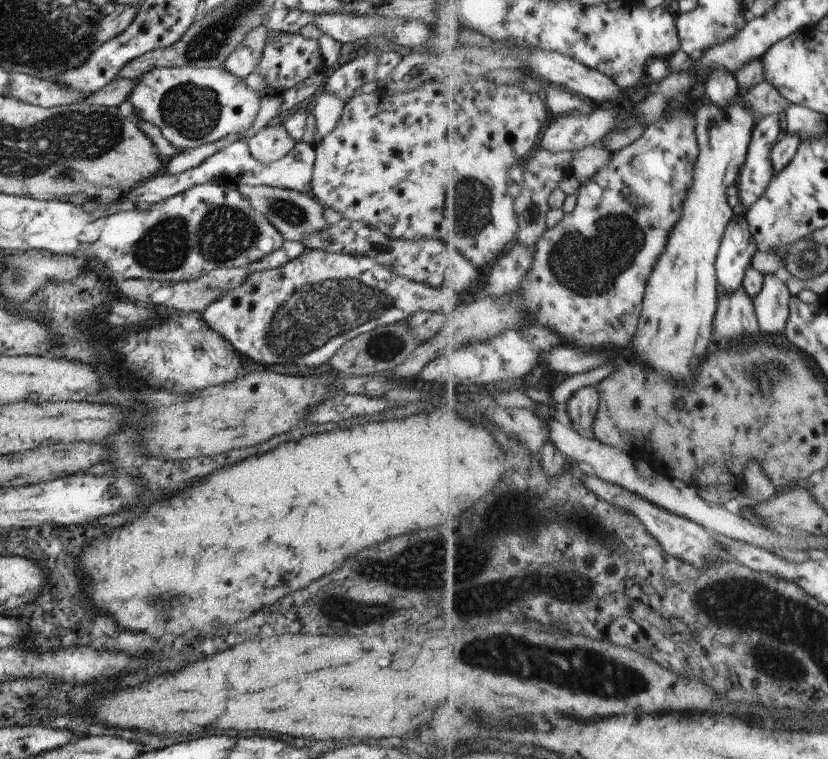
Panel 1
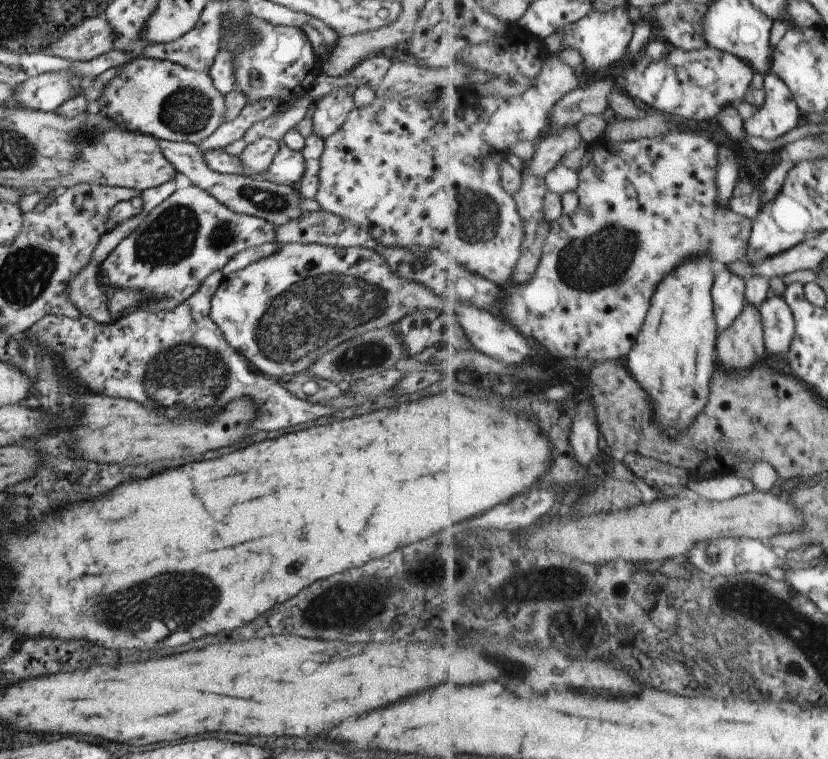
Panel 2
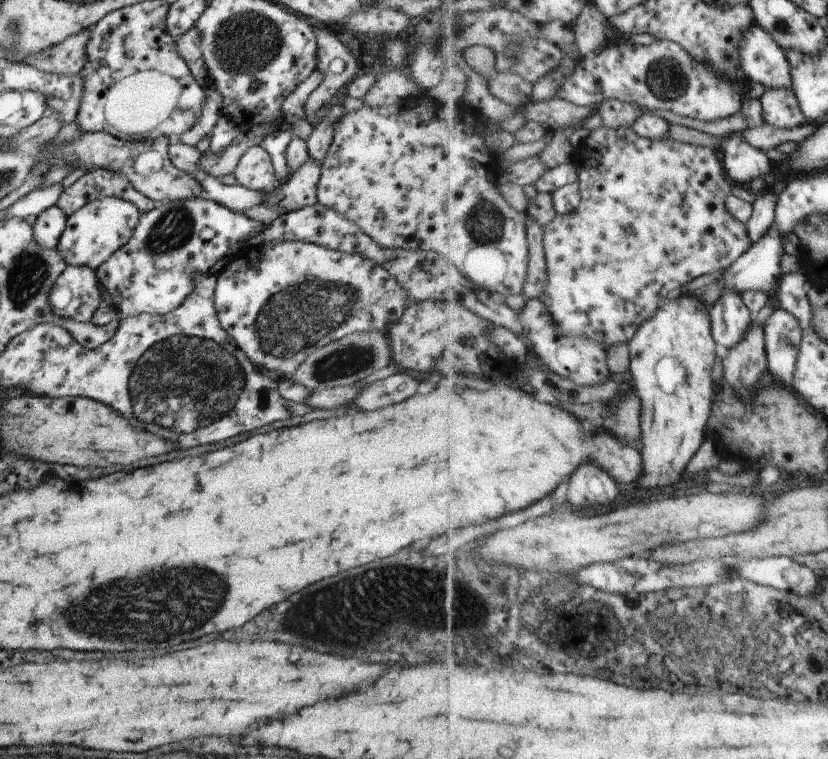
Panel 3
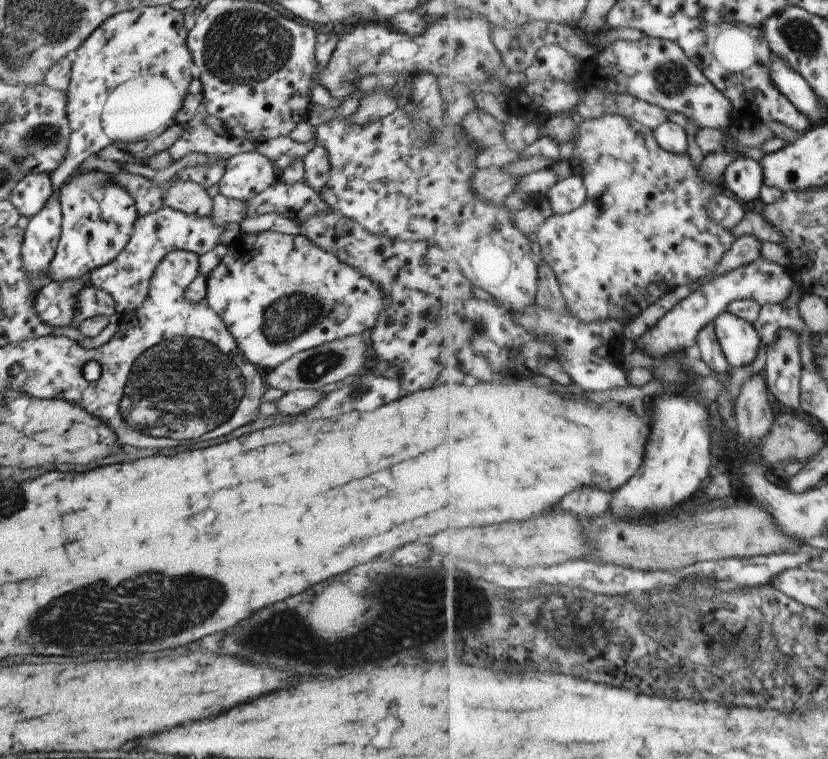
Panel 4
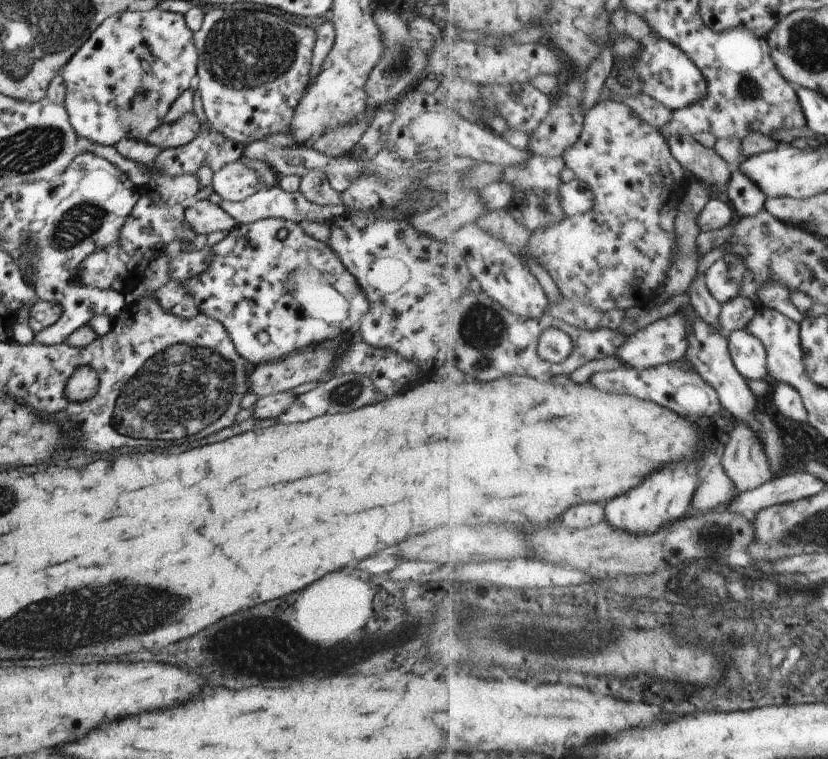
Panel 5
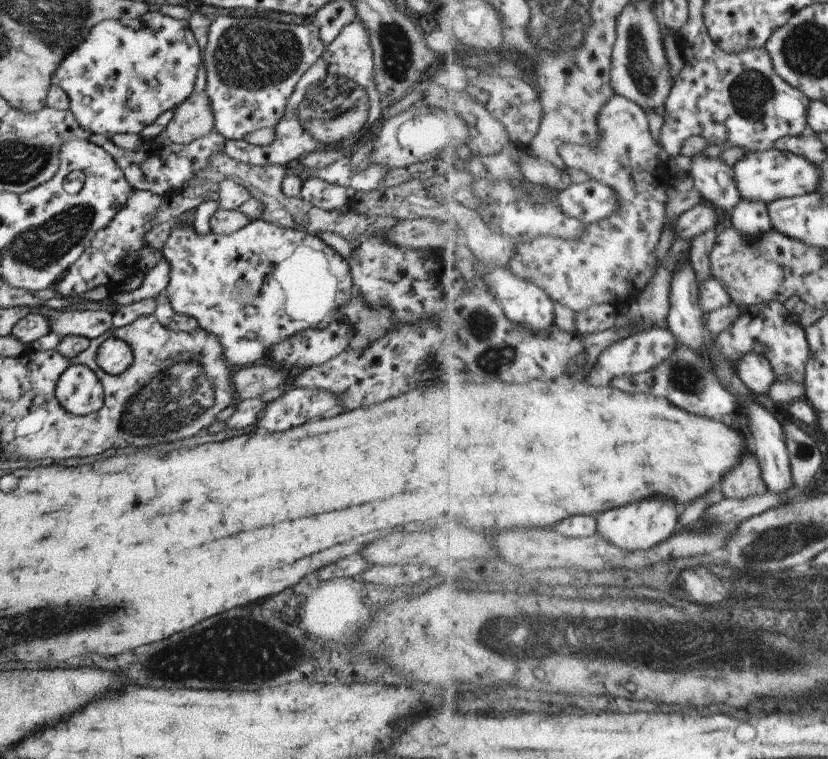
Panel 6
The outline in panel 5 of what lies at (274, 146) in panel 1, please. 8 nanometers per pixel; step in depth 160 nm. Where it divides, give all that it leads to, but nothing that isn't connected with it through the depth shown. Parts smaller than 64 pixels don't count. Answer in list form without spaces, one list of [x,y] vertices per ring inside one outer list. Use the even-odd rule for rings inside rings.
[[[241,159],[233,160],[213,172],[211,188],[221,200],[241,201],[263,188],[257,174],[247,168]]]

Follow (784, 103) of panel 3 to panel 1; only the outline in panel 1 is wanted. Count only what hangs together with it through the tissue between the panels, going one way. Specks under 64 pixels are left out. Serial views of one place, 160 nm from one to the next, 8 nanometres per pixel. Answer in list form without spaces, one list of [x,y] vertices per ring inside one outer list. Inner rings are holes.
[[[767,115],[761,117],[753,129],[748,160],[737,182],[740,199],[747,210],[765,194],[776,176],[772,152],[783,132],[783,122],[783,116]]]

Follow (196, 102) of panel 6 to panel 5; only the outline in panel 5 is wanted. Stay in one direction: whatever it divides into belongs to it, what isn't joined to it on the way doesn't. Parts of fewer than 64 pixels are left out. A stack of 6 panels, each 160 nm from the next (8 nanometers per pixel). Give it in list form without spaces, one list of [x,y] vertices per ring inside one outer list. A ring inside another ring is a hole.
[[[181,114],[171,124],[162,123],[157,126],[146,138],[145,142],[161,149],[173,149],[194,140],[200,133],[199,122],[195,120],[195,114]]]

